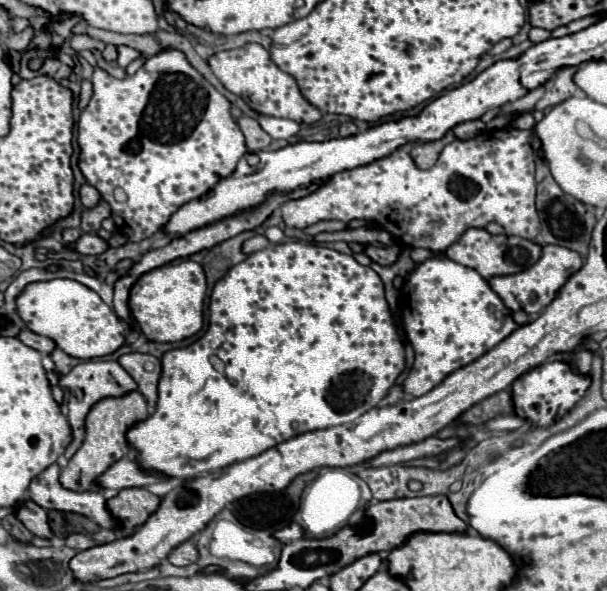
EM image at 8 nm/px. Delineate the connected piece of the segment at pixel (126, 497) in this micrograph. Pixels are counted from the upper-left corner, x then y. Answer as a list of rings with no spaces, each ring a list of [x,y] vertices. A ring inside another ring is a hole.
[[[126,488],[110,498],[106,506],[116,518],[118,526],[122,524],[126,532],[134,532],[160,506],[160,498],[140,488]]]

